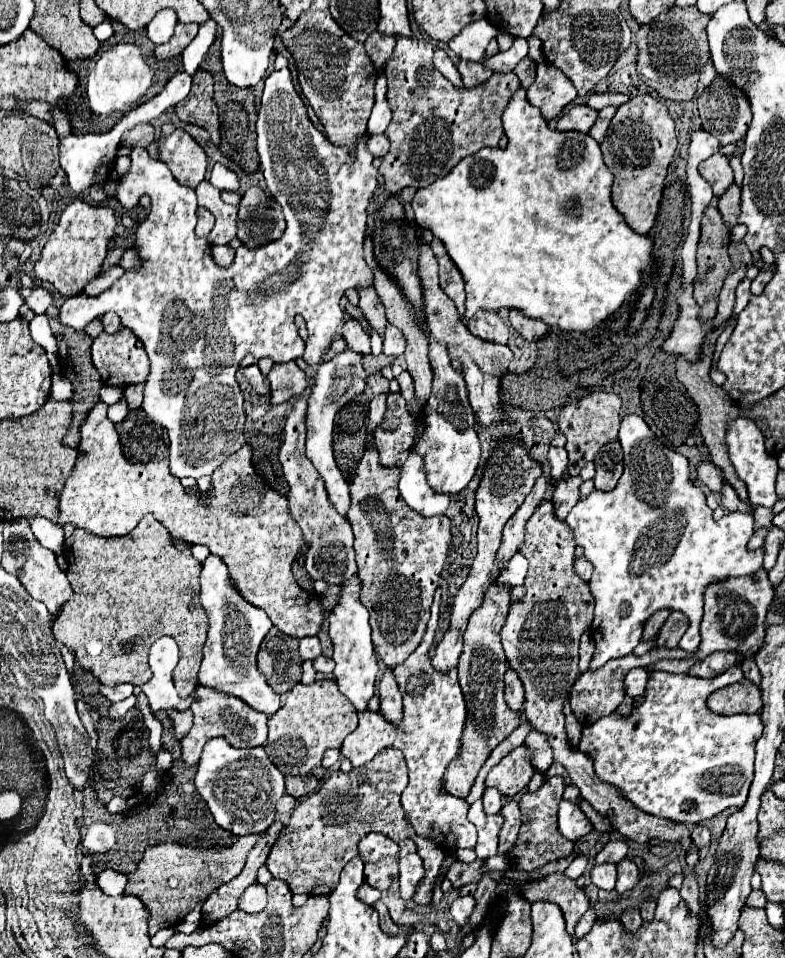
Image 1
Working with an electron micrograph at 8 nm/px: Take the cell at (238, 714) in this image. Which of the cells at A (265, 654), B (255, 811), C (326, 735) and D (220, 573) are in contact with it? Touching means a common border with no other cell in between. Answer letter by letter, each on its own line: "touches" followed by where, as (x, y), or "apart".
A: apart
B: touches (227, 743)
C: touches (267, 732)
D: touches (235, 697)

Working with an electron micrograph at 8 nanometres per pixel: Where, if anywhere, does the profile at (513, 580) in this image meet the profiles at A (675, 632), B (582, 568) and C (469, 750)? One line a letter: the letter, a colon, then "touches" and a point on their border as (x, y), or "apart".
A: apart
B: apart
C: touches (502, 587)

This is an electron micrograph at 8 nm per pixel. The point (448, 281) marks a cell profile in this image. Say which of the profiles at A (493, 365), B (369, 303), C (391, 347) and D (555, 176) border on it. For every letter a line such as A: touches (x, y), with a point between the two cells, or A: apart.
A: touches (441, 287)
B: apart
C: apart
D: touches (458, 270)

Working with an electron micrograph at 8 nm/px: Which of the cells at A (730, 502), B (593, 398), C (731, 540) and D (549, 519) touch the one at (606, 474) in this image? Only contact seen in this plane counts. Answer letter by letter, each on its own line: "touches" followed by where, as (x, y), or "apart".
A: apart
B: touches (602, 447)
C: touches (622, 470)
D: apart

